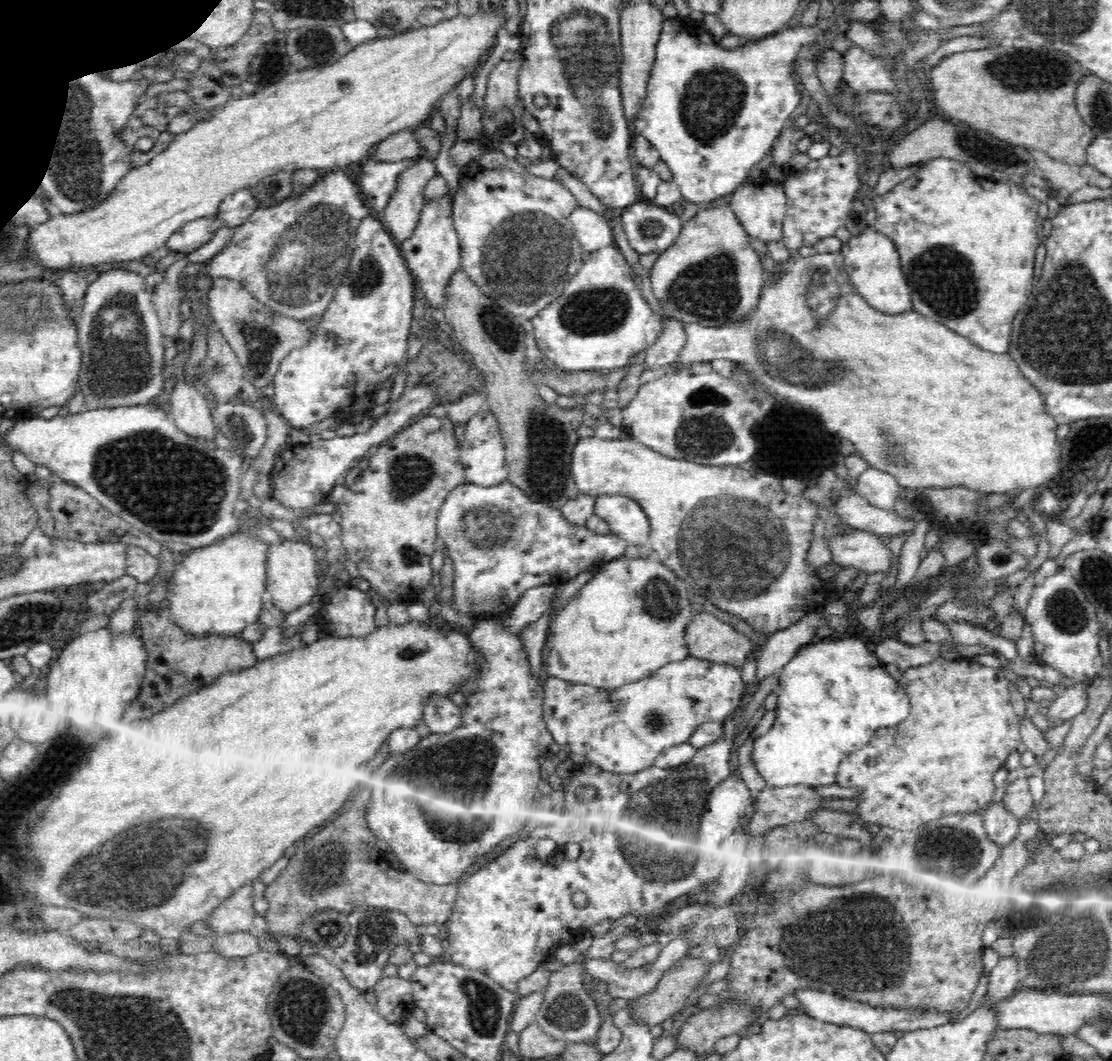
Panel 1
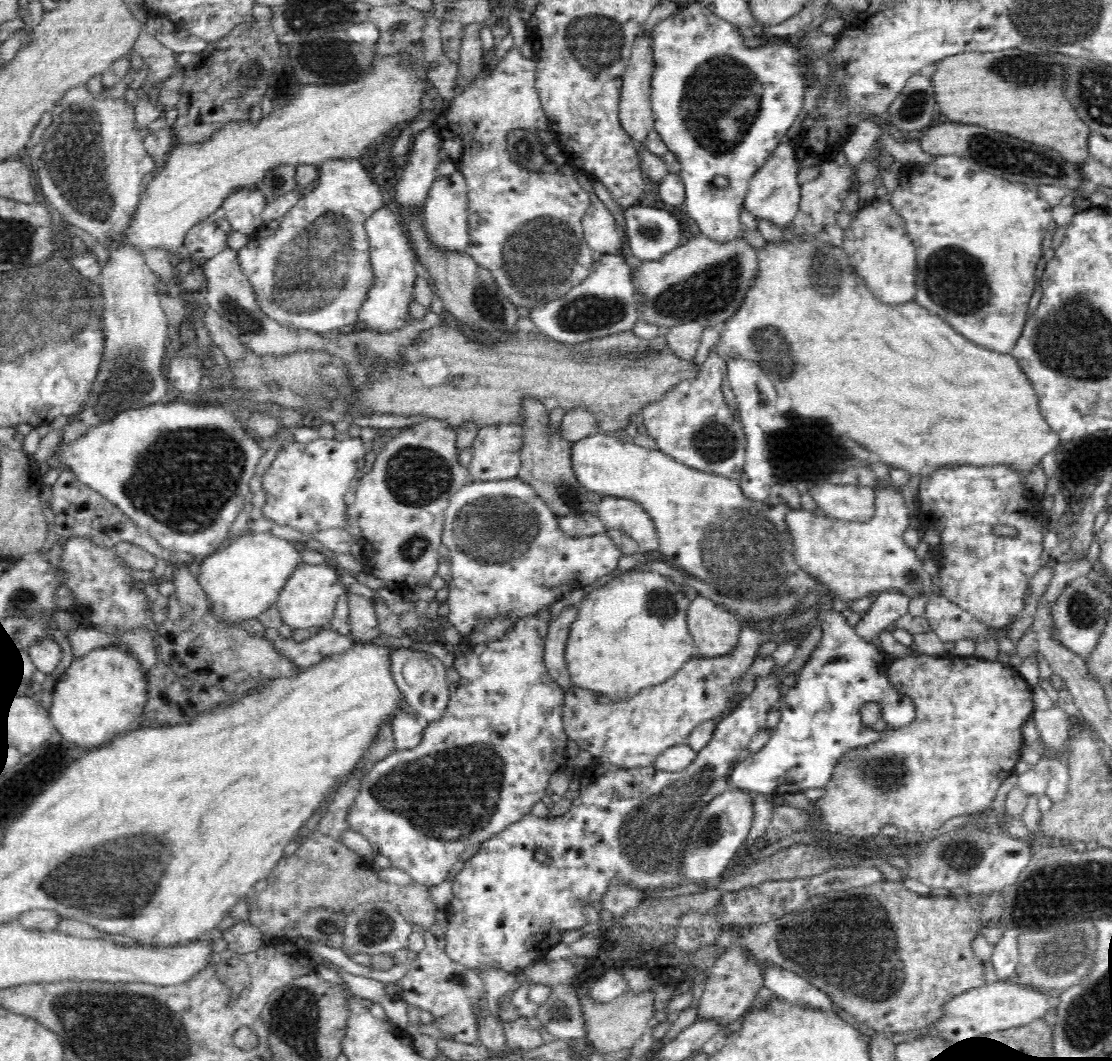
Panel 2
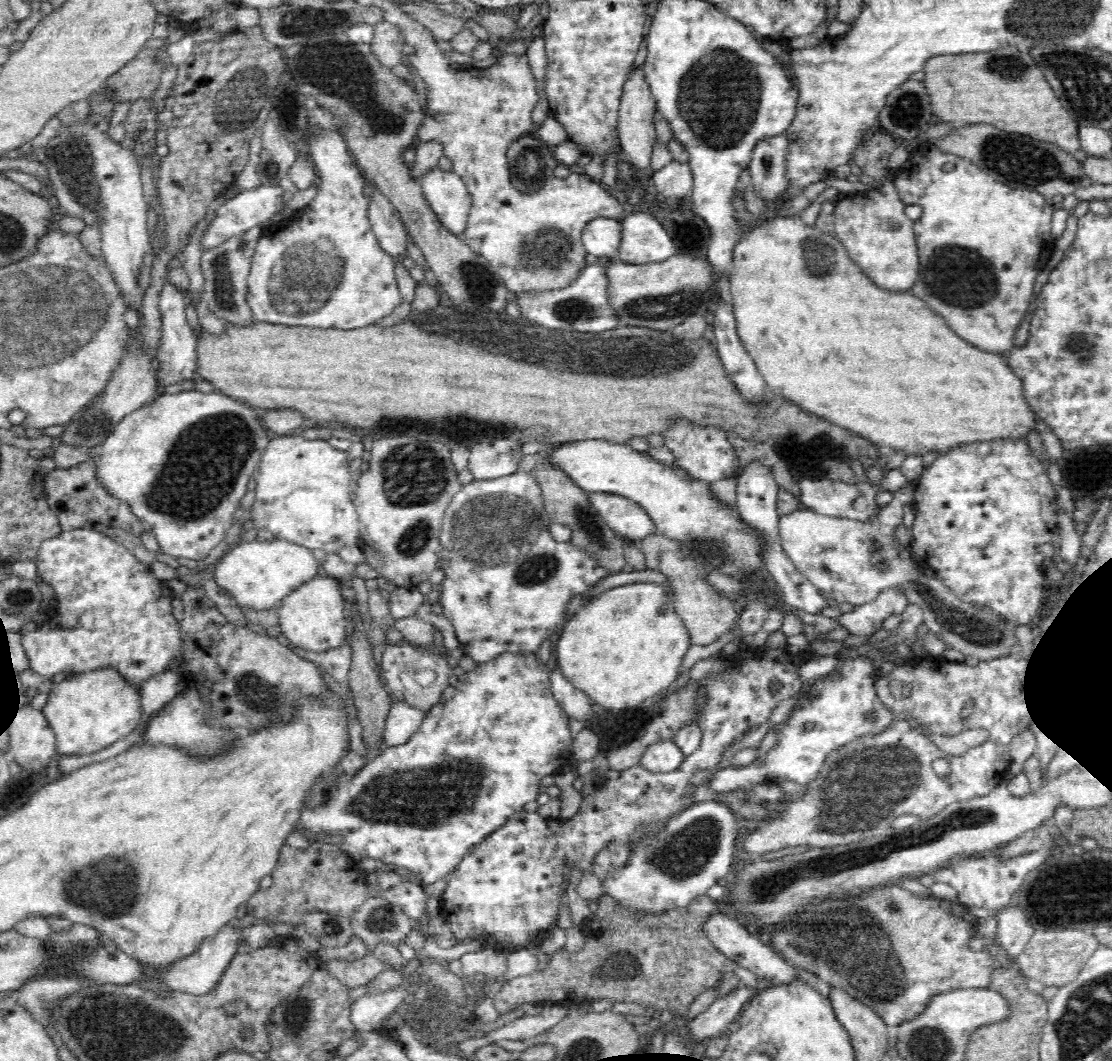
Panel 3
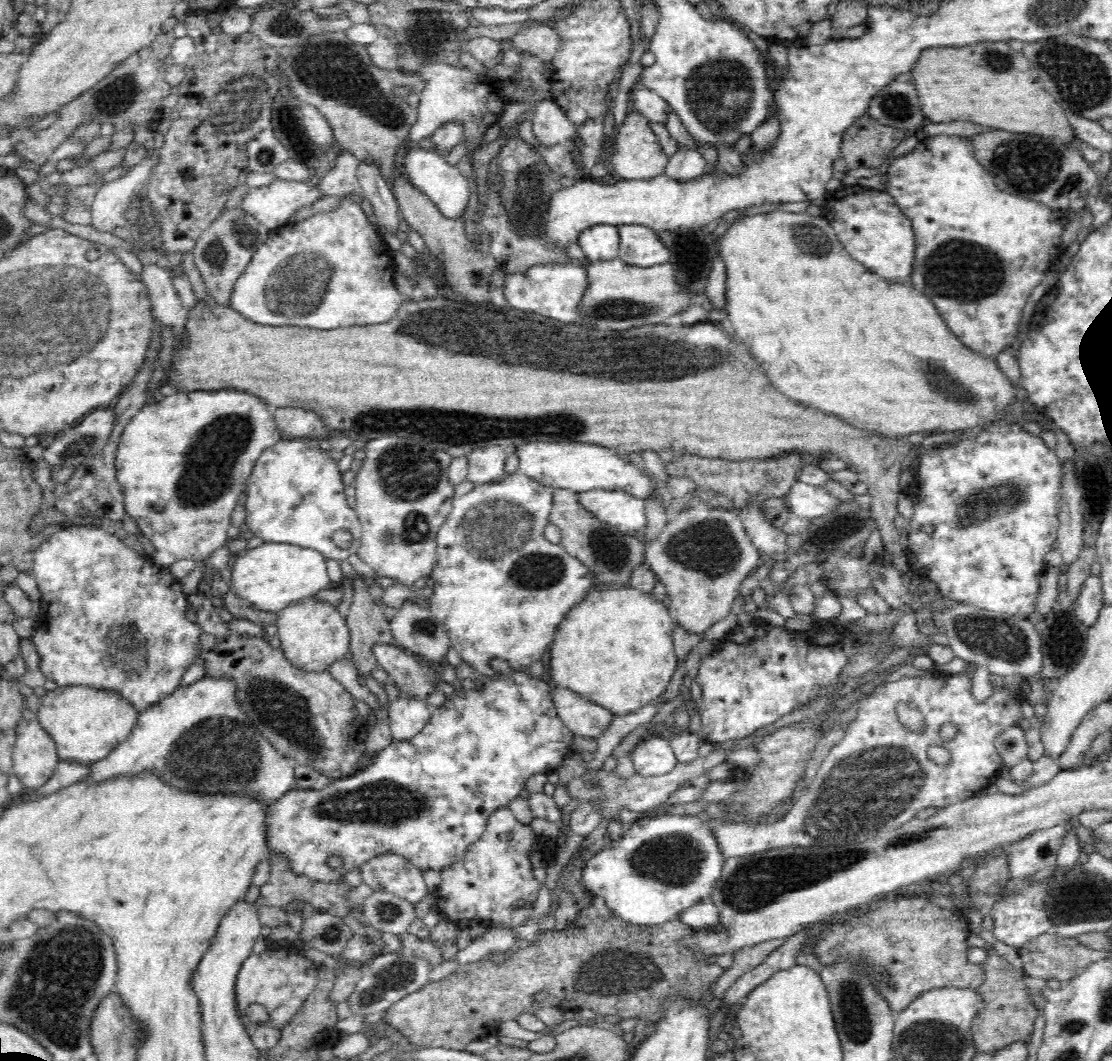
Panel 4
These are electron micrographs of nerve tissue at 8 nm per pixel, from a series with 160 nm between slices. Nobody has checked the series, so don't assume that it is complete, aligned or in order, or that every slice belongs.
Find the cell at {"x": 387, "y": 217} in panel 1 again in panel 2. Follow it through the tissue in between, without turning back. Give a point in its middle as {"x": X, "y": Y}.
{"x": 419, "y": 173}

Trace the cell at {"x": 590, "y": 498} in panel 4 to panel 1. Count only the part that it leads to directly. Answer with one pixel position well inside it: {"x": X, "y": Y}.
{"x": 627, "y": 519}

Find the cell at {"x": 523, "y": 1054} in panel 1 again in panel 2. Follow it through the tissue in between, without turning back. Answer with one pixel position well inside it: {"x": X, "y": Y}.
{"x": 524, "y": 1034}

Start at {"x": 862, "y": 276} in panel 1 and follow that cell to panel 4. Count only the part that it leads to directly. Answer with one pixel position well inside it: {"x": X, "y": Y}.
{"x": 876, "y": 232}

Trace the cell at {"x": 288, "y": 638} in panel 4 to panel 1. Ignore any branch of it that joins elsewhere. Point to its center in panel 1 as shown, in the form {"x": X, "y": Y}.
{"x": 292, "y": 582}

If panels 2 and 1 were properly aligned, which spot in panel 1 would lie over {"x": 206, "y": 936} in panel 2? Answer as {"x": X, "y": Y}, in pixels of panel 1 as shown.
{"x": 214, "y": 937}

